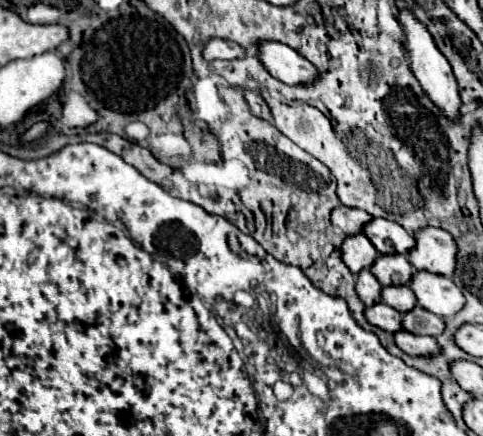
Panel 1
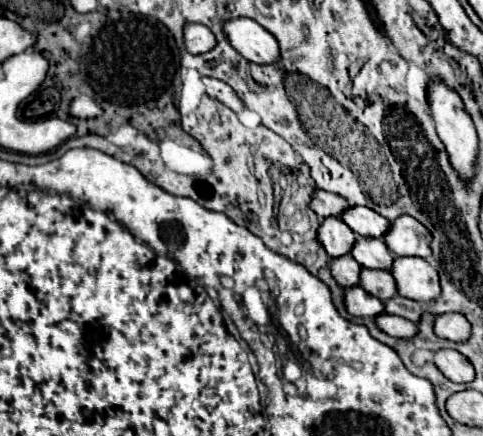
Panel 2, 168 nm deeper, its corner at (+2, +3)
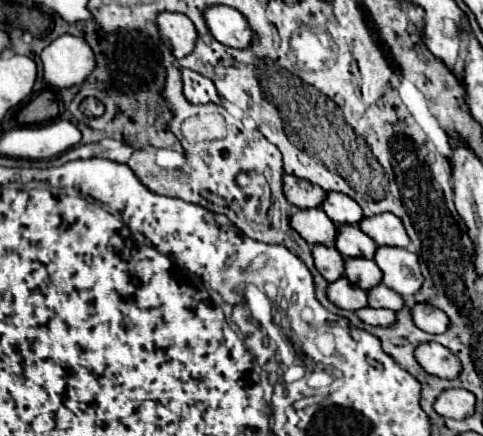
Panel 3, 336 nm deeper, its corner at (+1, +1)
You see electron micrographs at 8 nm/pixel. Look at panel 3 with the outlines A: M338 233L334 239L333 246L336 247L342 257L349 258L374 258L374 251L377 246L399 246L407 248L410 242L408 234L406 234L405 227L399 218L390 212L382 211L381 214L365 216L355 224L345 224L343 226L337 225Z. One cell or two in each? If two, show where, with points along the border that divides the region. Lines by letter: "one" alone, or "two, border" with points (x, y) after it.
A: two, border (357, 226), (367, 235), (377, 245)

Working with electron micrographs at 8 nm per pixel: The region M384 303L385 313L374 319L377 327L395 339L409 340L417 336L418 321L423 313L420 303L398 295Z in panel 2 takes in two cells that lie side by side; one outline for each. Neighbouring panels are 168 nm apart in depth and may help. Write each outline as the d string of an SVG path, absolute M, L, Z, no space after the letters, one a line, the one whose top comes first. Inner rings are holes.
M395 295L394 298L386 300L384 303L386 314L411 320L411 322L415 322L415 324L418 324L418 321L421 321L423 310L420 303L416 300L409 300L409 298Z
M383 313L374 321L382 332L395 339L413 339L418 333L418 324L399 316Z

